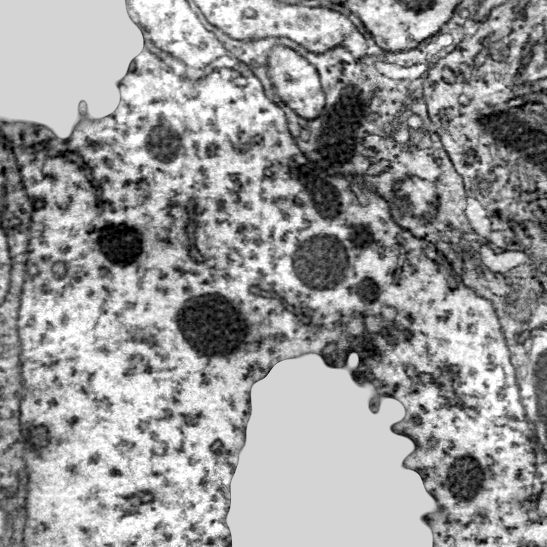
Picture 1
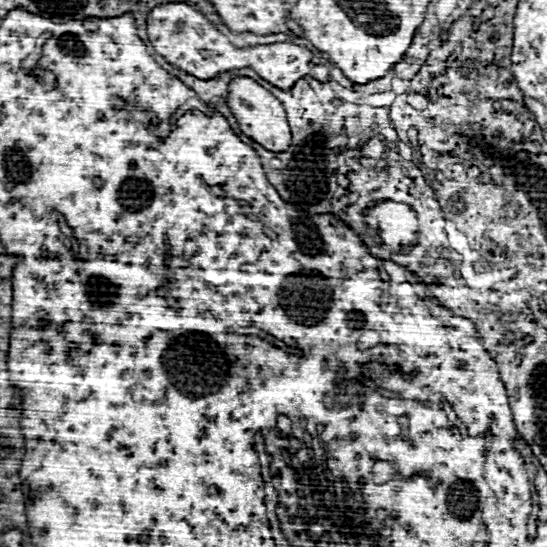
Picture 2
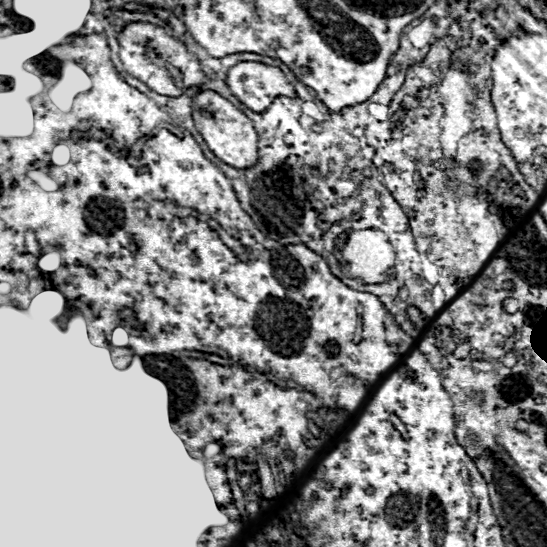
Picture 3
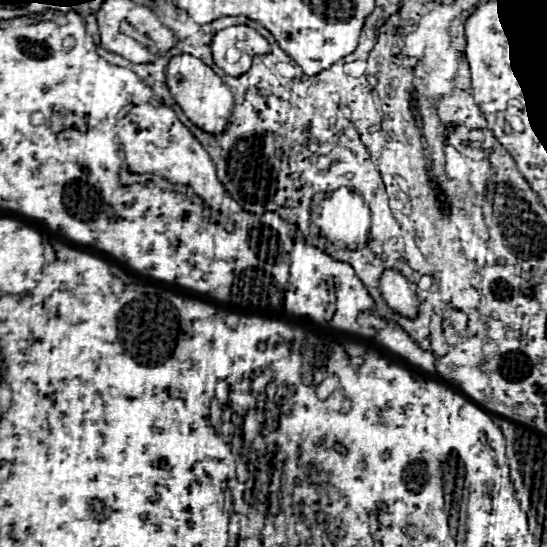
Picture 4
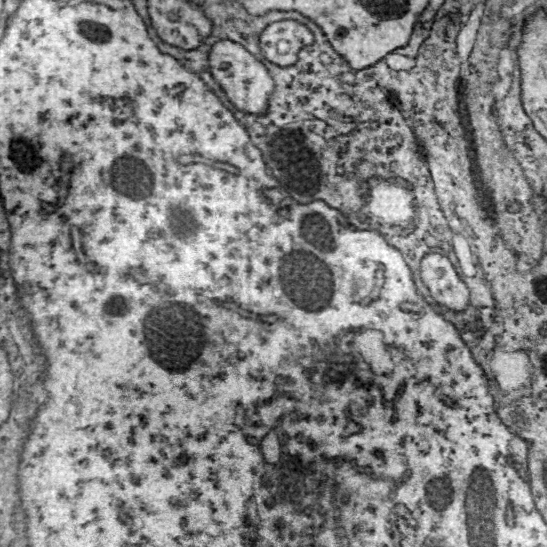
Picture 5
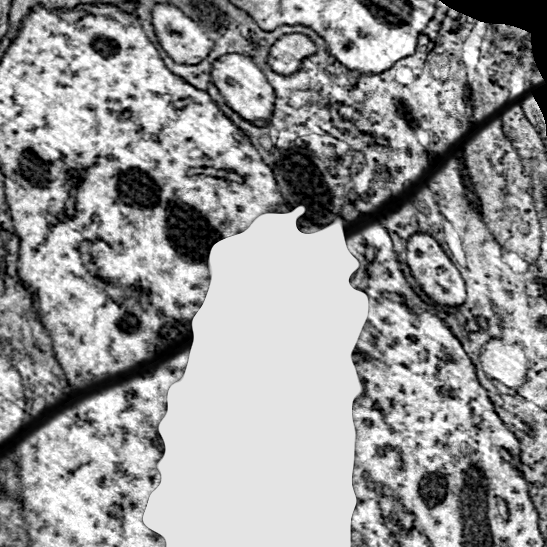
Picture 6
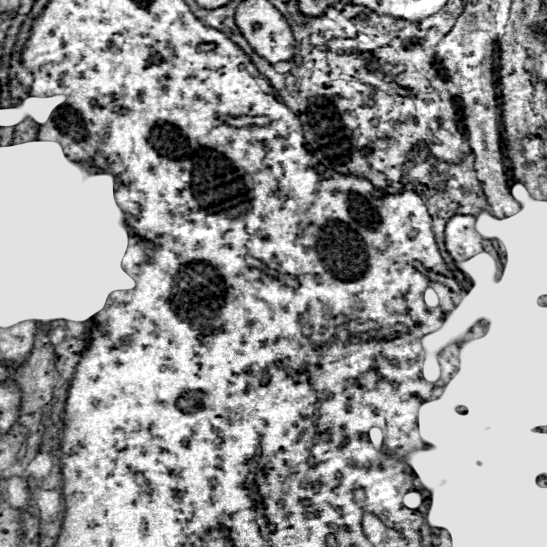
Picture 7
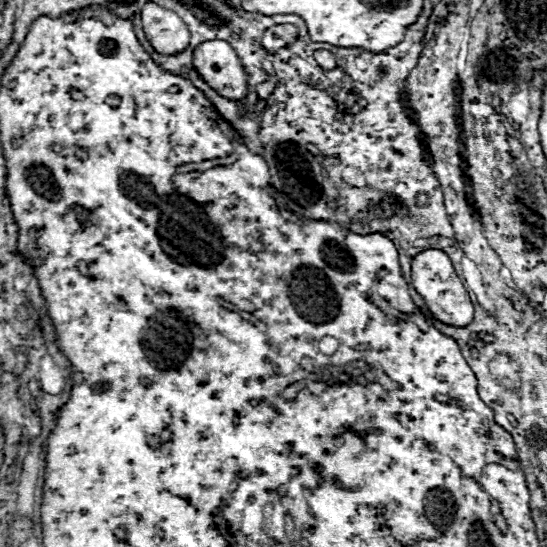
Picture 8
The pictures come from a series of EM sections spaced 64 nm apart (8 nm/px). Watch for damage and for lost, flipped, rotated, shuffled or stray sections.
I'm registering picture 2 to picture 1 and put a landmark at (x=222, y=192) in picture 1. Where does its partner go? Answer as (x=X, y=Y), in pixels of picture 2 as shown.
(x=200, y=233)

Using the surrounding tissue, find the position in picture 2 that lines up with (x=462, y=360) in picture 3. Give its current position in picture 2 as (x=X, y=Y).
(x=510, y=346)

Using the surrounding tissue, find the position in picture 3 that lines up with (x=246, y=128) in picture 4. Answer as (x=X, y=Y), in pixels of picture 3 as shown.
(x=266, y=163)

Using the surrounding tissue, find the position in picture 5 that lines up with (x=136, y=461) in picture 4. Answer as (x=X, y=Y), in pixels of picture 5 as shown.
(x=162, y=461)

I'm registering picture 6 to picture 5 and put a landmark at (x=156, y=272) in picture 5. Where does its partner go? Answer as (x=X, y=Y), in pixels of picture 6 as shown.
(x=165, y=285)

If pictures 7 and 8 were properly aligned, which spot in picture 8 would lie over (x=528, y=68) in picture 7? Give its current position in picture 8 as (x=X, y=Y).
(x=491, y=101)

